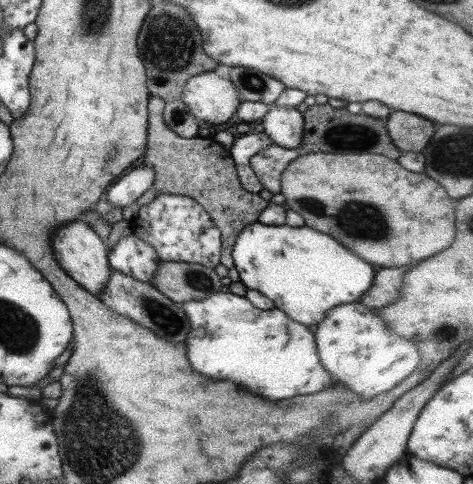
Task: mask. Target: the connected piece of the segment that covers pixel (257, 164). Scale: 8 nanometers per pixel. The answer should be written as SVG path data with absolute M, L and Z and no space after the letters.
M269 143L269 146L262 148L249 159L249 166L262 188L274 195L280 192L280 174L284 166L301 154L302 150L299 147L287 149Z

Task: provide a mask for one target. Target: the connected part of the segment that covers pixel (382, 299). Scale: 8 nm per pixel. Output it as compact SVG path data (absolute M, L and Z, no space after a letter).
M415 264L401 265L400 267L377 268L371 288L357 301L367 308L381 309L399 301L402 292L403 275Z

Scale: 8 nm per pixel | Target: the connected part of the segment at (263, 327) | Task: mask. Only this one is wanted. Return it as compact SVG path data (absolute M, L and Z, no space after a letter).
M227 289L209 297L180 304L189 320L190 330L185 344L185 356L189 366L211 380L229 380L237 388L249 390L267 400L285 400L297 394L315 394L334 386L334 379L321 366L317 356L314 334L307 327L293 322L278 309L259 310L244 297L231 294Z

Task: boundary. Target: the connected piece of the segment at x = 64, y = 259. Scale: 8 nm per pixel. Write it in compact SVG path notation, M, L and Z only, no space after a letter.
M77 220L58 228L52 235L51 244L53 256L65 274L69 275L69 278L72 278L87 293L97 297L107 284L110 275L105 241L99 238L87 224Z

